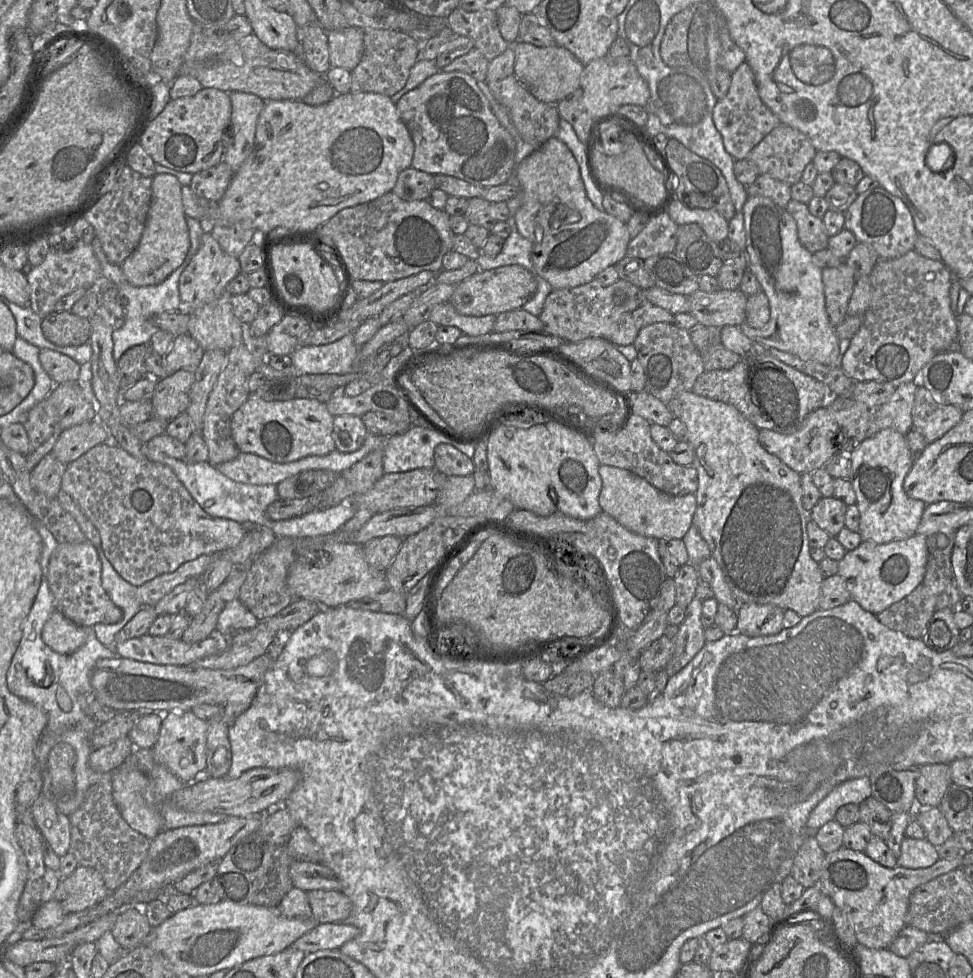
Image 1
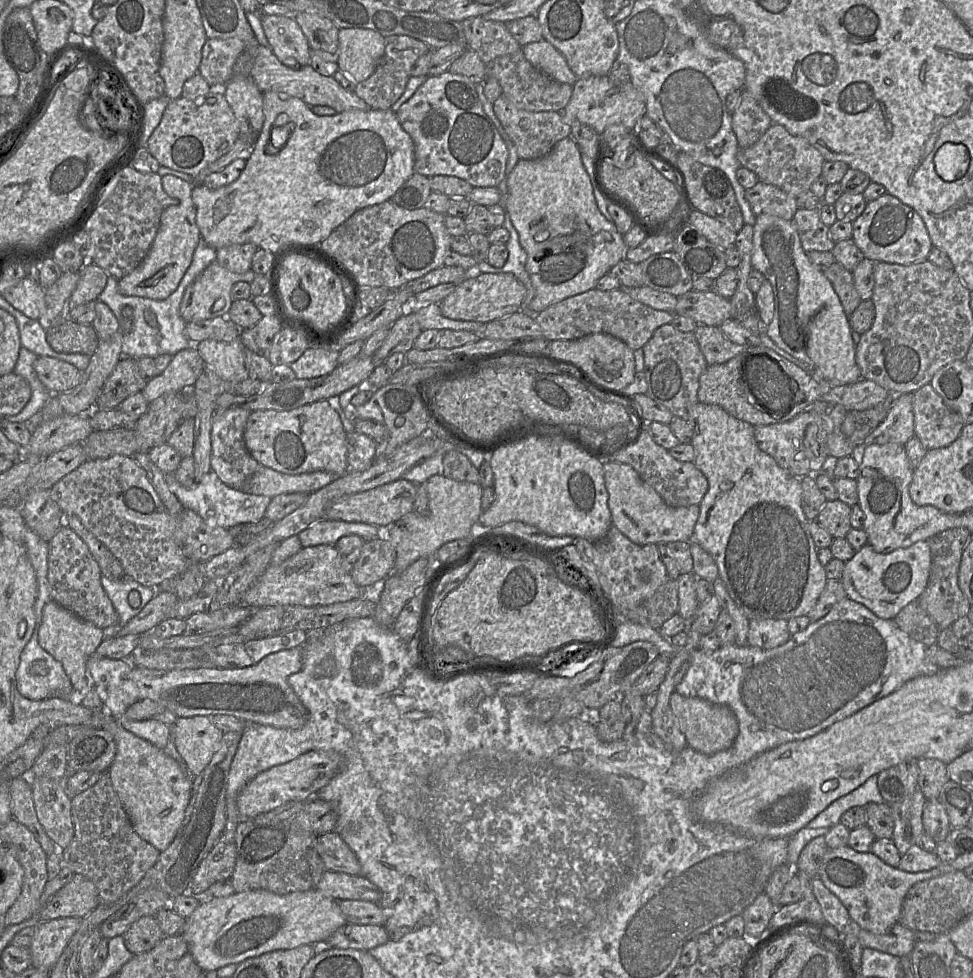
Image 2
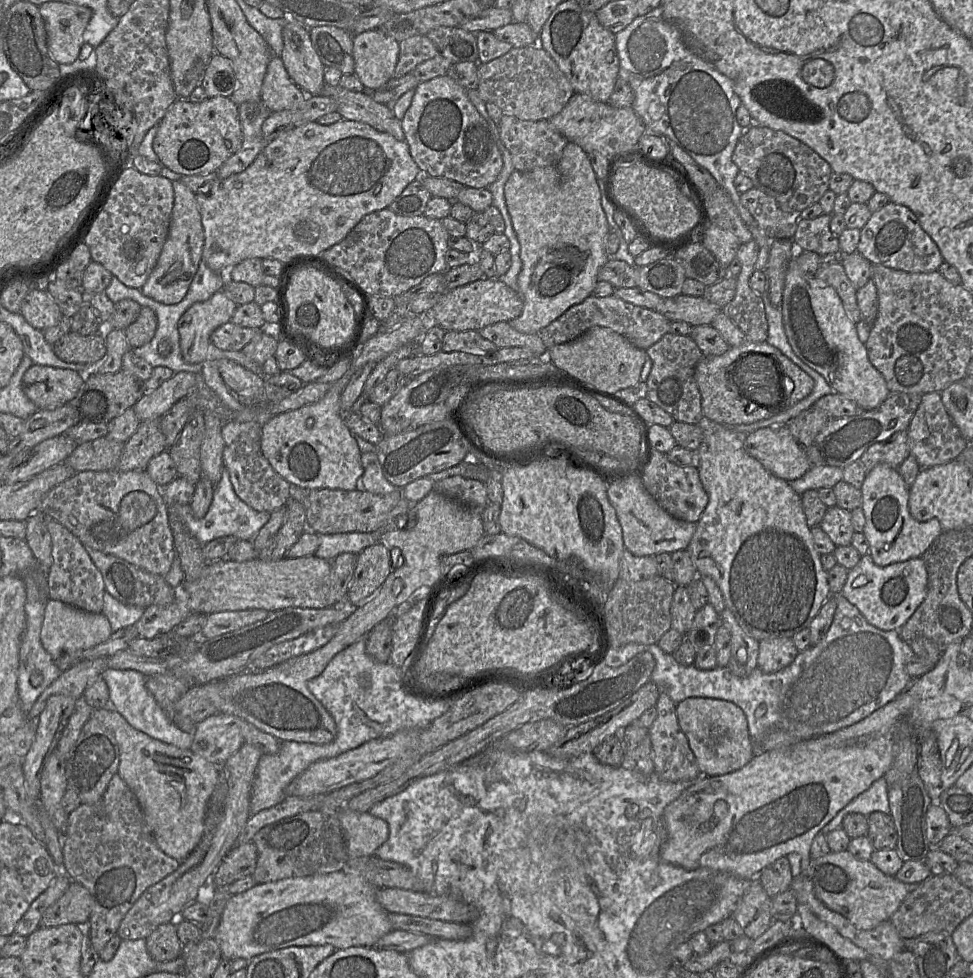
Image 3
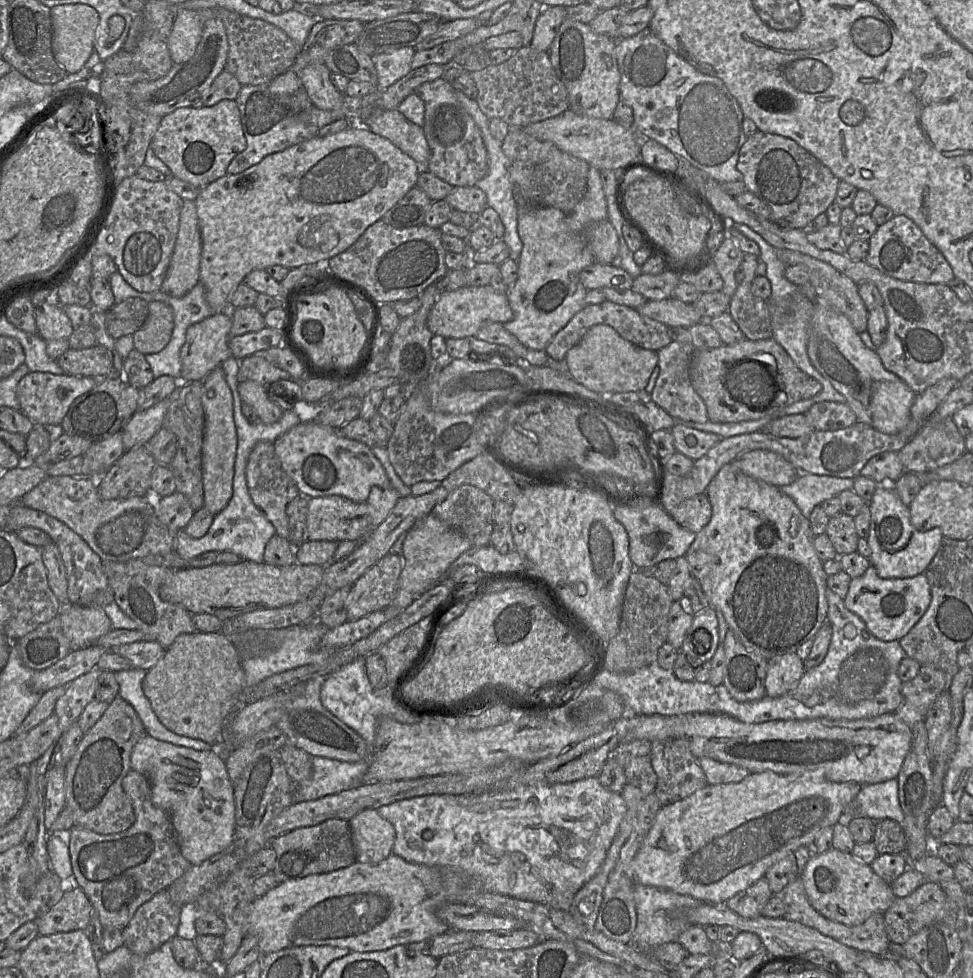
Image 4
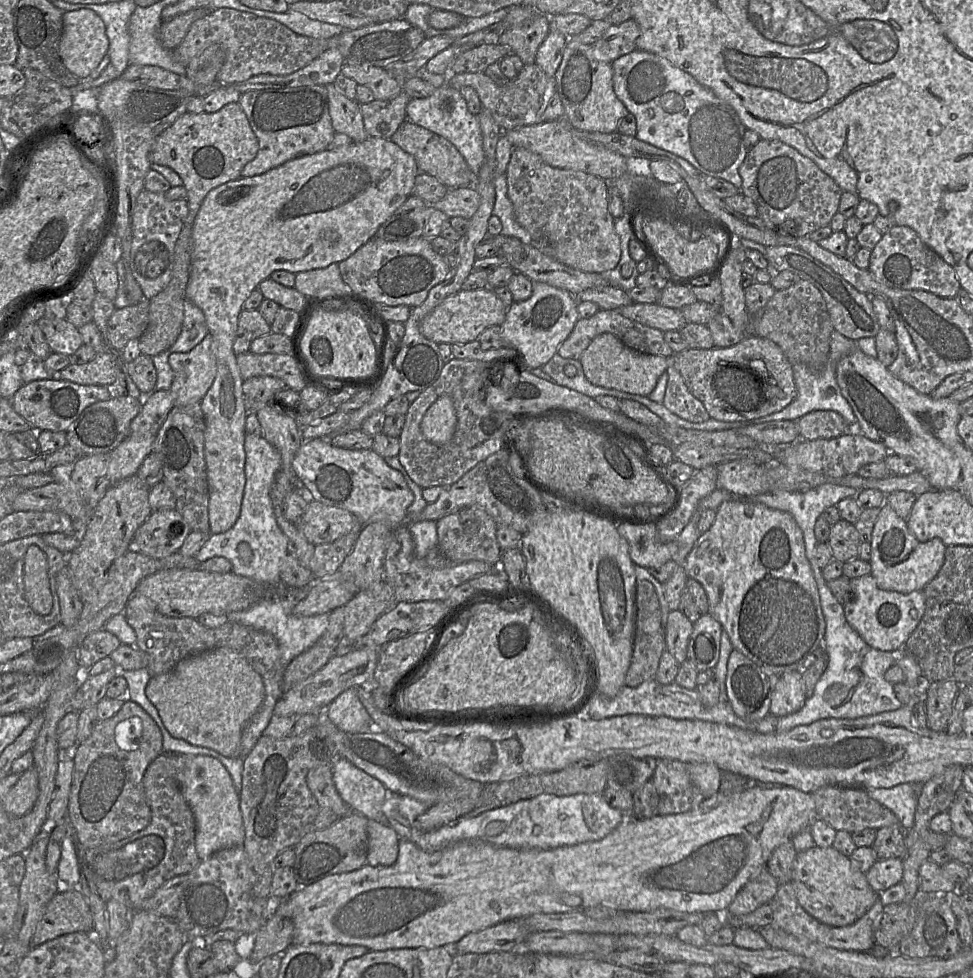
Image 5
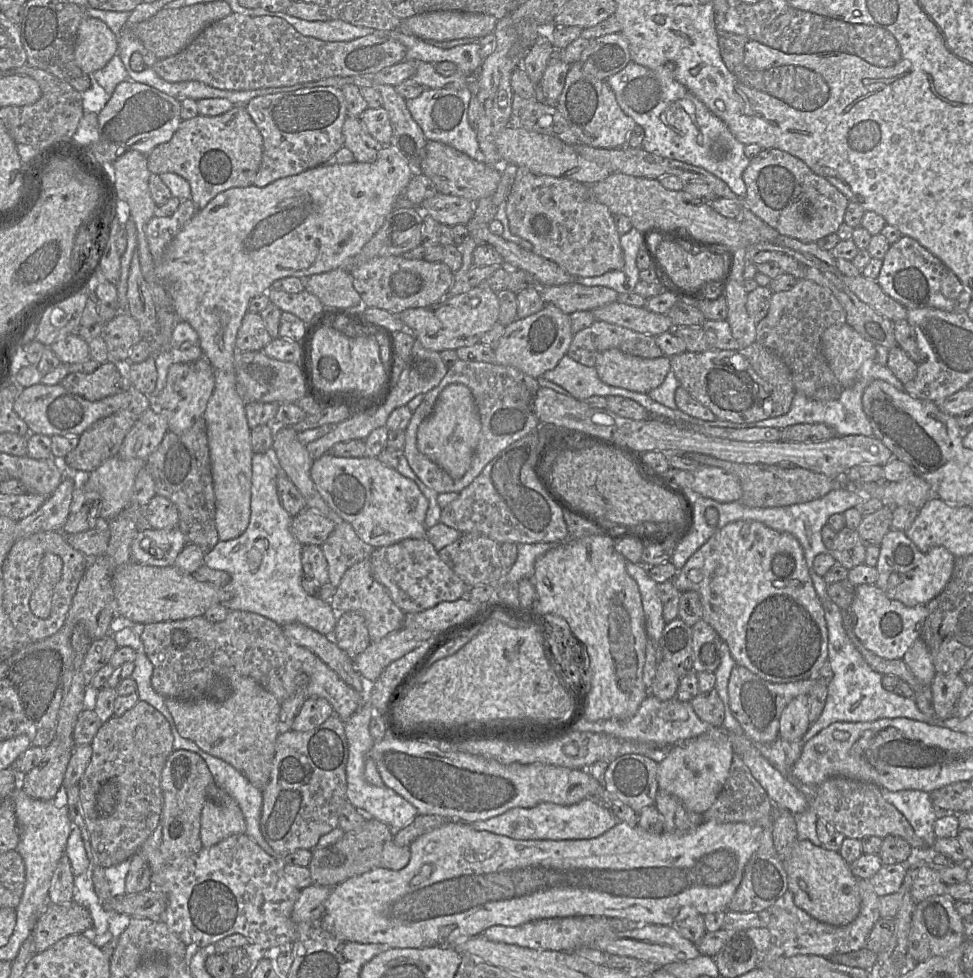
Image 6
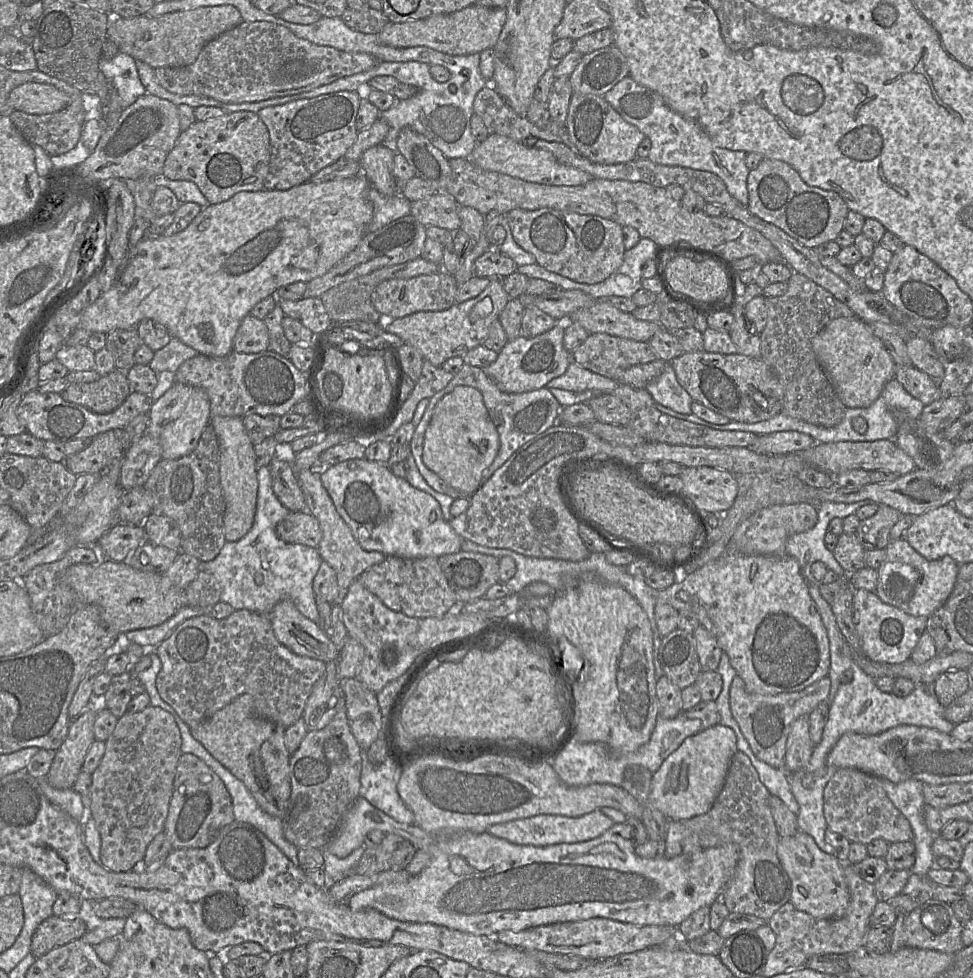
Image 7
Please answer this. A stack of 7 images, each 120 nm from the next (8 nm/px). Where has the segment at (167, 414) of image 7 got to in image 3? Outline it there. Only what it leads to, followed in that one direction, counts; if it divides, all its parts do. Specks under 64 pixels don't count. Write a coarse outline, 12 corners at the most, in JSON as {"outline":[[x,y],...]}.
{"outline":[[224,290],[194,303],[178,321],[190,364],[226,358],[263,376],[242,351],[215,346],[211,334],[236,310]]}

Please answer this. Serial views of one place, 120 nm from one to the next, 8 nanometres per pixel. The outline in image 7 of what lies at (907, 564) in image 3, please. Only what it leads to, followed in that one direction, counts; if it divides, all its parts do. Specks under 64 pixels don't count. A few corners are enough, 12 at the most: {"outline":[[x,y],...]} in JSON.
{"outline":[[854,590],[853,624],[871,661],[909,659],[927,617]]}

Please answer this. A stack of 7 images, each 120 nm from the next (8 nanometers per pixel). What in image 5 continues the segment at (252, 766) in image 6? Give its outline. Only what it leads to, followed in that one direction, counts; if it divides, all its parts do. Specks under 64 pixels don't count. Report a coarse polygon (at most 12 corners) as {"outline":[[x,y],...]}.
{"outline":[[222,647],[152,676],[173,737],[234,758],[262,676]]}

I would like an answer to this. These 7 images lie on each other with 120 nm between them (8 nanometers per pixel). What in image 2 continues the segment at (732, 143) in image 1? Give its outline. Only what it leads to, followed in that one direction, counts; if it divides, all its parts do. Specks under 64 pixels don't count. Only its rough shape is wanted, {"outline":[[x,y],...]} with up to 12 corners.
{"outline":[[745,90],[731,118],[741,149],[773,124]]}

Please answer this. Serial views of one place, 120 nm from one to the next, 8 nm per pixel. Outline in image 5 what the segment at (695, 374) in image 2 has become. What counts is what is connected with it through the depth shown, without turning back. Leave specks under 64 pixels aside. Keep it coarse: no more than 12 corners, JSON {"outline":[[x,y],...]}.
{"outline":[[666,358],[668,382],[662,404],[689,422],[710,418]]}

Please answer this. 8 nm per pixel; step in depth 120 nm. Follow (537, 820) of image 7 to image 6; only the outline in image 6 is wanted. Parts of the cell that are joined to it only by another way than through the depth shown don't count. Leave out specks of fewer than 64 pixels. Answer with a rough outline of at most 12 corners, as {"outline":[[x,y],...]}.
{"outline":[[545,802],[469,825],[513,840],[594,839],[620,822],[602,806]]}

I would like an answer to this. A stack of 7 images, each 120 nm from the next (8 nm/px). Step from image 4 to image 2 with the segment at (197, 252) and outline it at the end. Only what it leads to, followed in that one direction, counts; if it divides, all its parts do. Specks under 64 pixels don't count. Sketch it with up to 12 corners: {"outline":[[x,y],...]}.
{"outline":[[161,178],[163,210],[146,256],[118,281],[126,296],[169,297],[200,240],[193,185]]}

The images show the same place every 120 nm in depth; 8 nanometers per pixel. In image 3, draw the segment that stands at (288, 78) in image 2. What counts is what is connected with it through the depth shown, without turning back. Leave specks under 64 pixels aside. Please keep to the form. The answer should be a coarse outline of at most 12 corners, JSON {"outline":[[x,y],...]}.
{"outline":[[325,85],[343,119],[363,122],[406,140],[389,105],[364,91]]}

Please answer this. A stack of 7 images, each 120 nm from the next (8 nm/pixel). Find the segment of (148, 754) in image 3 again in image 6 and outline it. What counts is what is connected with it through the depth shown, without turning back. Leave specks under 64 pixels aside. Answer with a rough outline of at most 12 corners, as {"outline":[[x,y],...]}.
{"outline":[[216,783],[201,811],[209,848],[246,833],[236,801]]}

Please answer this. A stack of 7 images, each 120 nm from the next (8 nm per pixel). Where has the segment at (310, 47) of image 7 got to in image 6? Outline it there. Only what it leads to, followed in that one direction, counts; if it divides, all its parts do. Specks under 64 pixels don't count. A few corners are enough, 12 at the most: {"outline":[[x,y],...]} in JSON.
{"outline":[[233,12],[153,68],[222,90],[372,77],[406,47]]}

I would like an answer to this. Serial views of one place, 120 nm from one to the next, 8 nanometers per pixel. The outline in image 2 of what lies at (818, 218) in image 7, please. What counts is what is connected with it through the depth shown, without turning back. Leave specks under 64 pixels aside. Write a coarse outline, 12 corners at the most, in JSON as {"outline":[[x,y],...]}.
{"outline":[[772,124],[741,166],[794,197],[822,175],[822,154]]}

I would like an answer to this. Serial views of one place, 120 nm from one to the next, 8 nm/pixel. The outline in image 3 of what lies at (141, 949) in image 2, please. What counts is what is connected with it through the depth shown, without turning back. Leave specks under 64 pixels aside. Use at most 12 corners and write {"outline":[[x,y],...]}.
{"outline":[[174,923],[160,925],[145,940],[156,962],[181,956]]}

